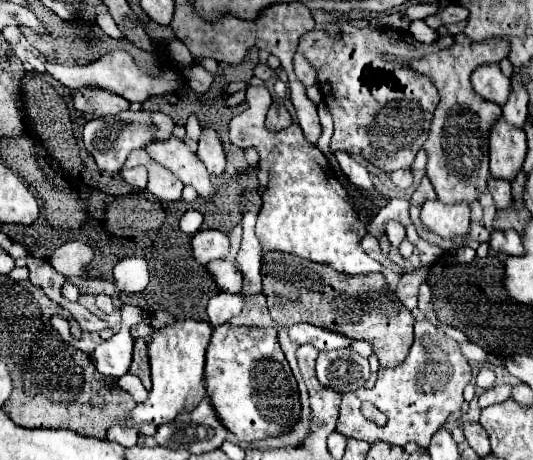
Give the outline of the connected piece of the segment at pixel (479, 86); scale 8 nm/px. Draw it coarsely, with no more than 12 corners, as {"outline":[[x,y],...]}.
{"outline":[[480,65],[472,87],[480,97],[506,103],[512,89],[500,65]]}

